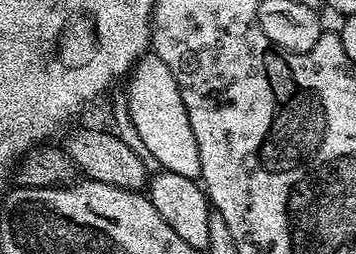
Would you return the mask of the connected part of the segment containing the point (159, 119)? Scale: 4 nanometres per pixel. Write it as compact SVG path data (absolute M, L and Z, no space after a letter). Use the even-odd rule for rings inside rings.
M147 54L131 68L128 83L124 103L130 111L132 126L136 126L136 134L140 134L145 155L151 161L154 159L159 169L198 180L202 174L200 146L196 146L196 134L192 134L192 122L188 122L188 110L184 98L180 98L180 86L172 78L172 70L158 56Z

